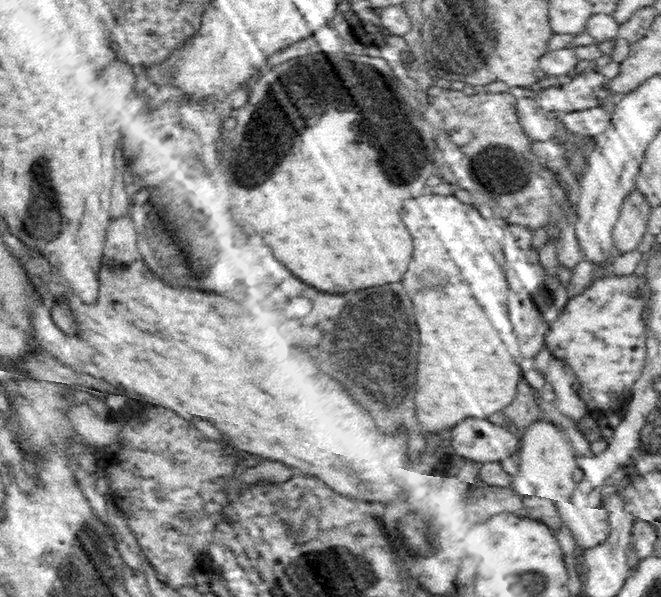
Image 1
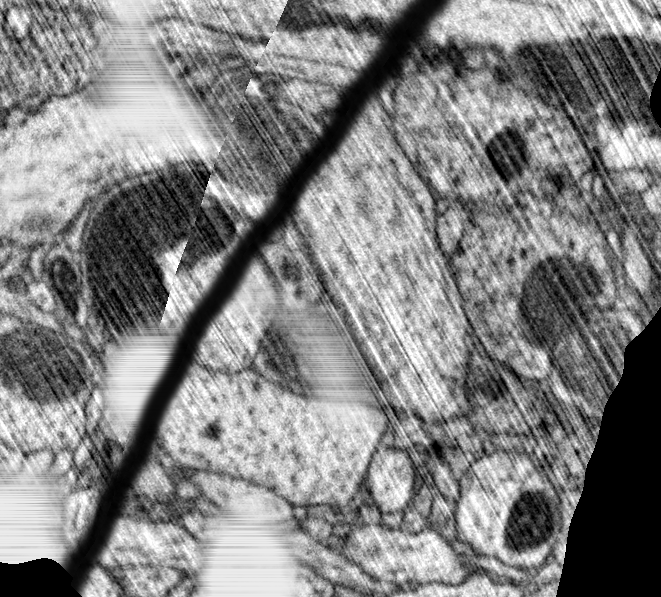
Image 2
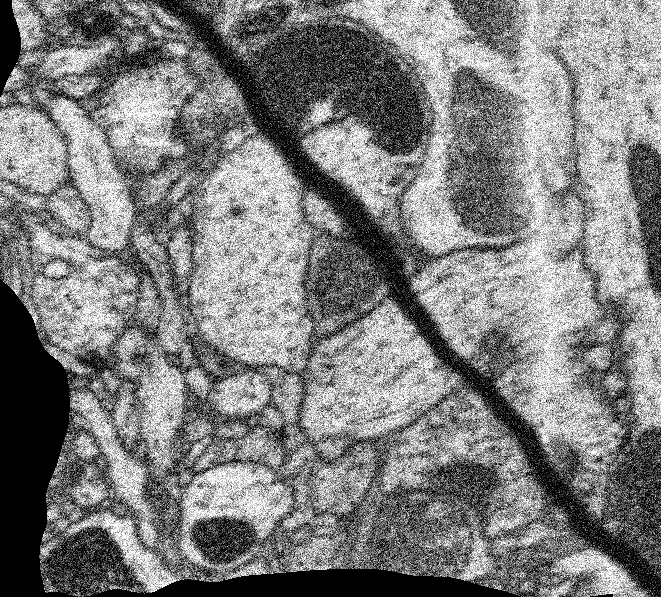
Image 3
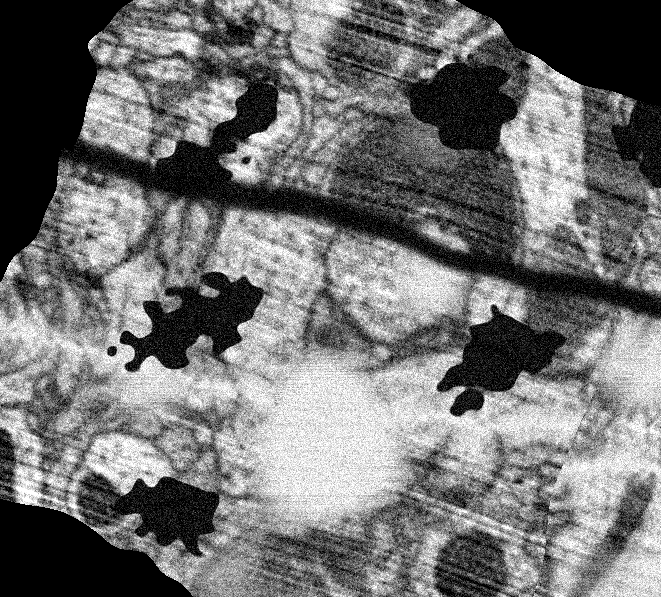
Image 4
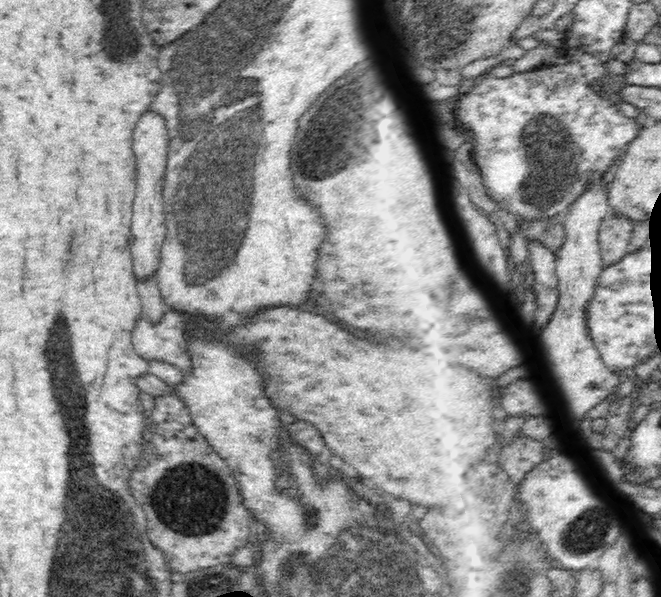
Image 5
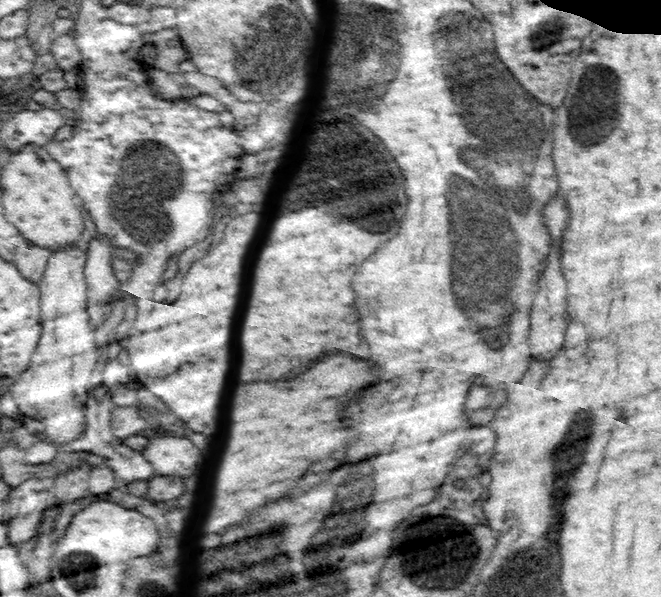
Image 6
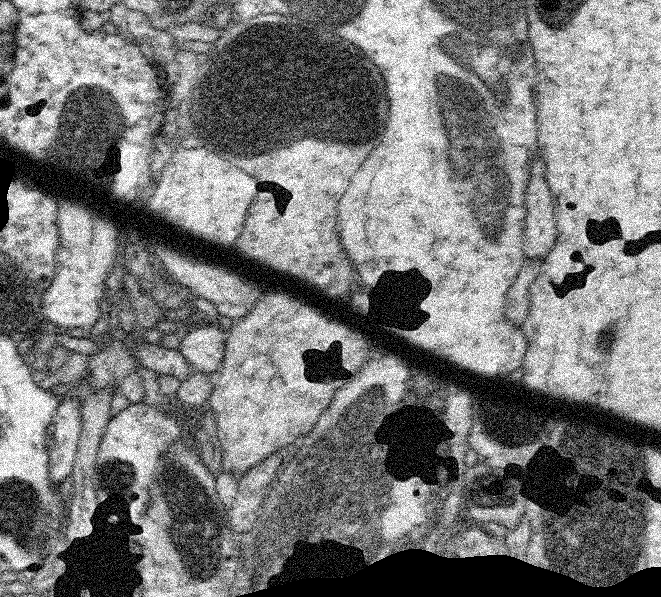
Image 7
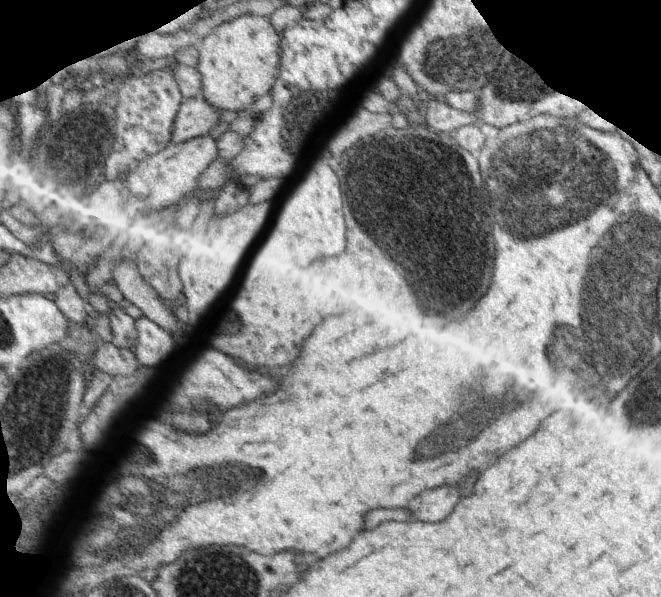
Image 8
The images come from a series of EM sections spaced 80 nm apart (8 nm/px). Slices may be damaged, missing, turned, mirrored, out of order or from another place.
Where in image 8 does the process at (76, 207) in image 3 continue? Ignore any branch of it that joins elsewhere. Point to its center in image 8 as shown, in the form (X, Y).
(197, 117)

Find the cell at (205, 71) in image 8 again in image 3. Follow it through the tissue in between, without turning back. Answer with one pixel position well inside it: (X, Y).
(22, 145)

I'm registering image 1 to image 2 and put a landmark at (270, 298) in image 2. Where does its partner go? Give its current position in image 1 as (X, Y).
(328, 295)

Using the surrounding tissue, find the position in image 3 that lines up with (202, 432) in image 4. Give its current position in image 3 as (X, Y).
(279, 422)

